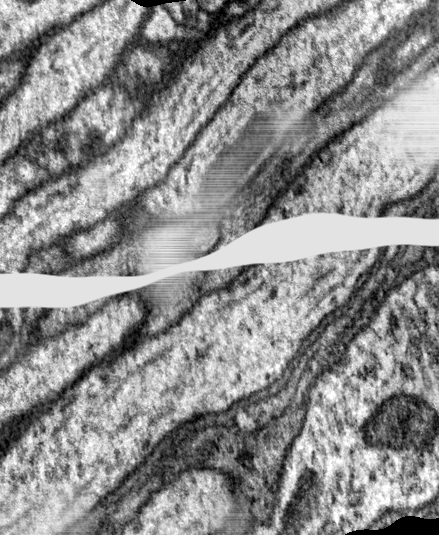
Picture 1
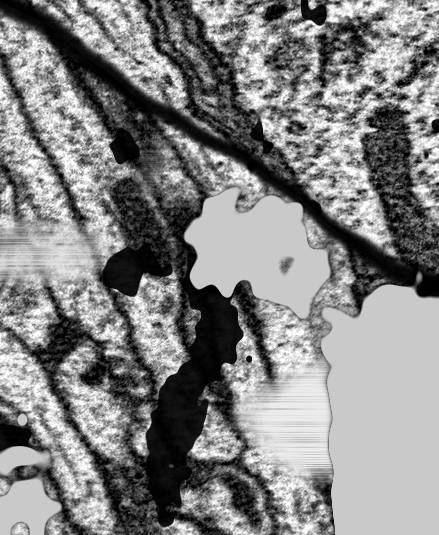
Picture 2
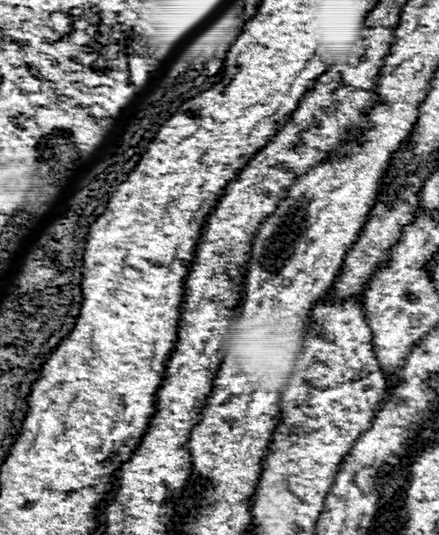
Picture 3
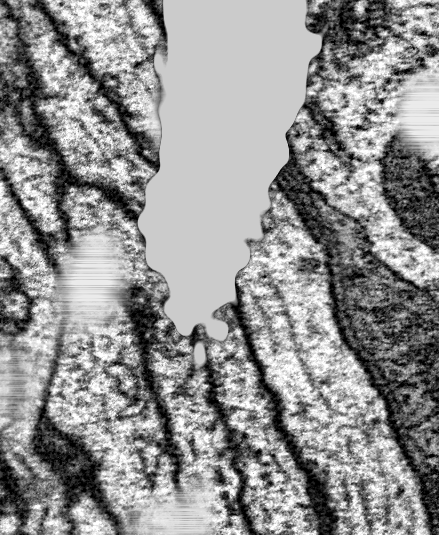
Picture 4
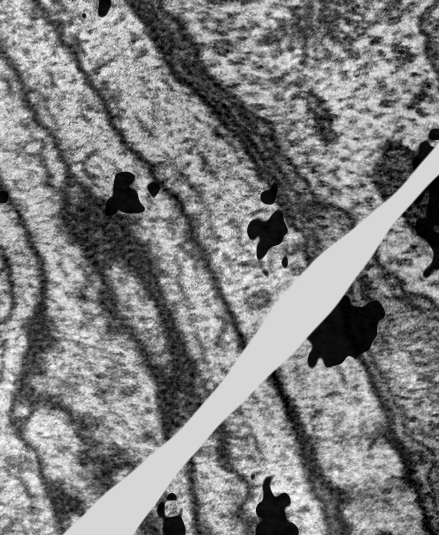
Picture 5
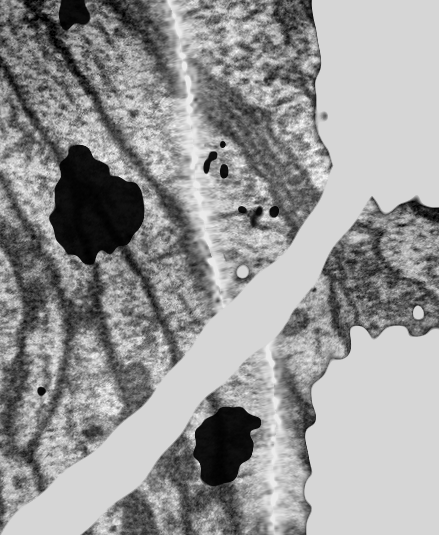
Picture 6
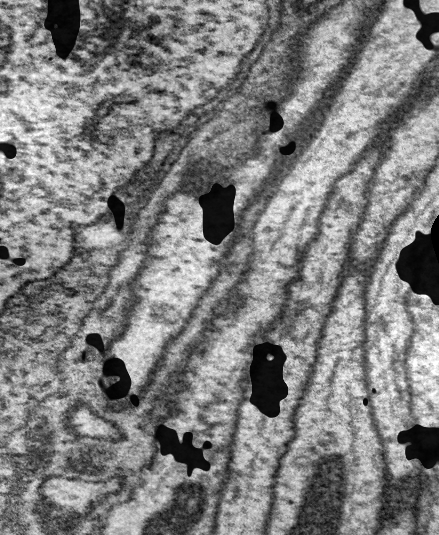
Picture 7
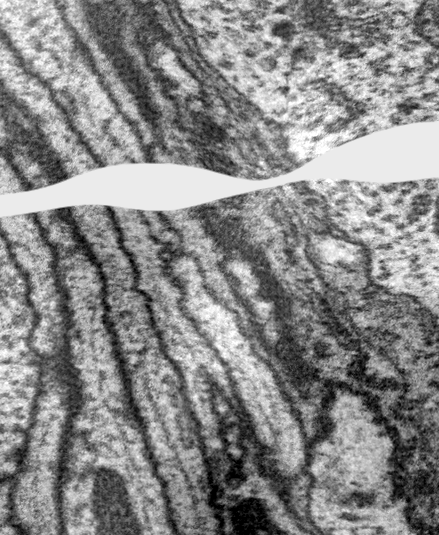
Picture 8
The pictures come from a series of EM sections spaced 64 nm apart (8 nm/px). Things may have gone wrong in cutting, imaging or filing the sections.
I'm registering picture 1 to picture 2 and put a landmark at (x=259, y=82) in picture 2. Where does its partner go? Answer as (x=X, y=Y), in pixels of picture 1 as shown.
(x=430, y=285)

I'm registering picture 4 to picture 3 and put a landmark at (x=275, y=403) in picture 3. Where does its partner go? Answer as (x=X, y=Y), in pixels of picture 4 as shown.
(x=155, y=409)

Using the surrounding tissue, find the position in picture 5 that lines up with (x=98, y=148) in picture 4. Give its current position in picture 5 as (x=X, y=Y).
(x=88, y=139)

